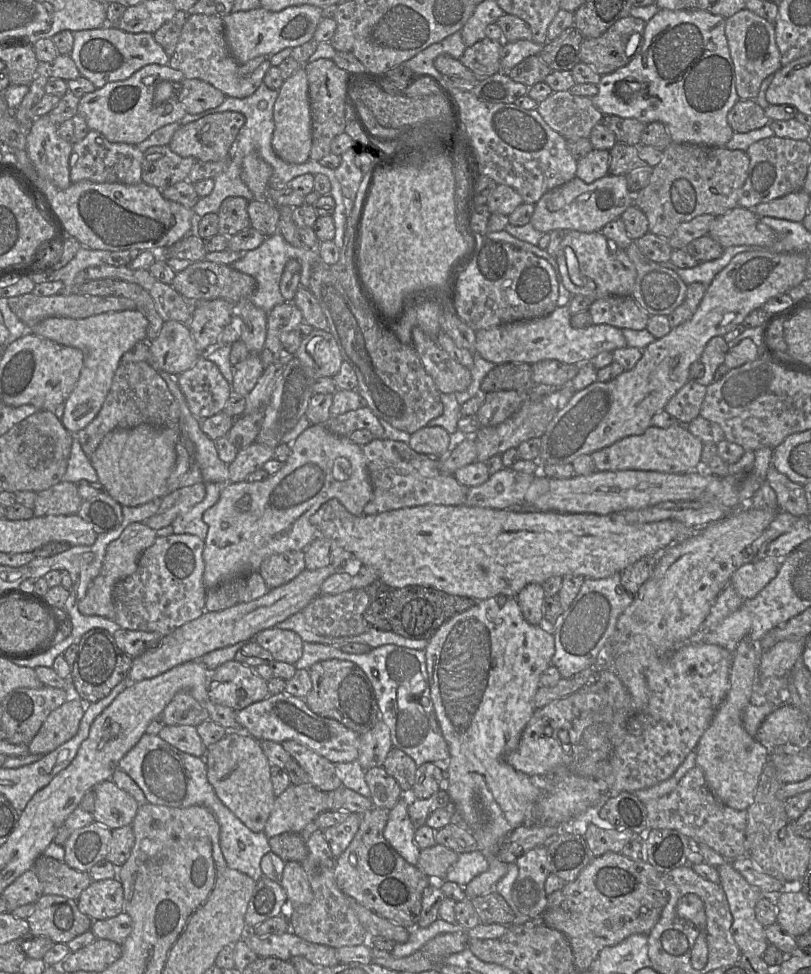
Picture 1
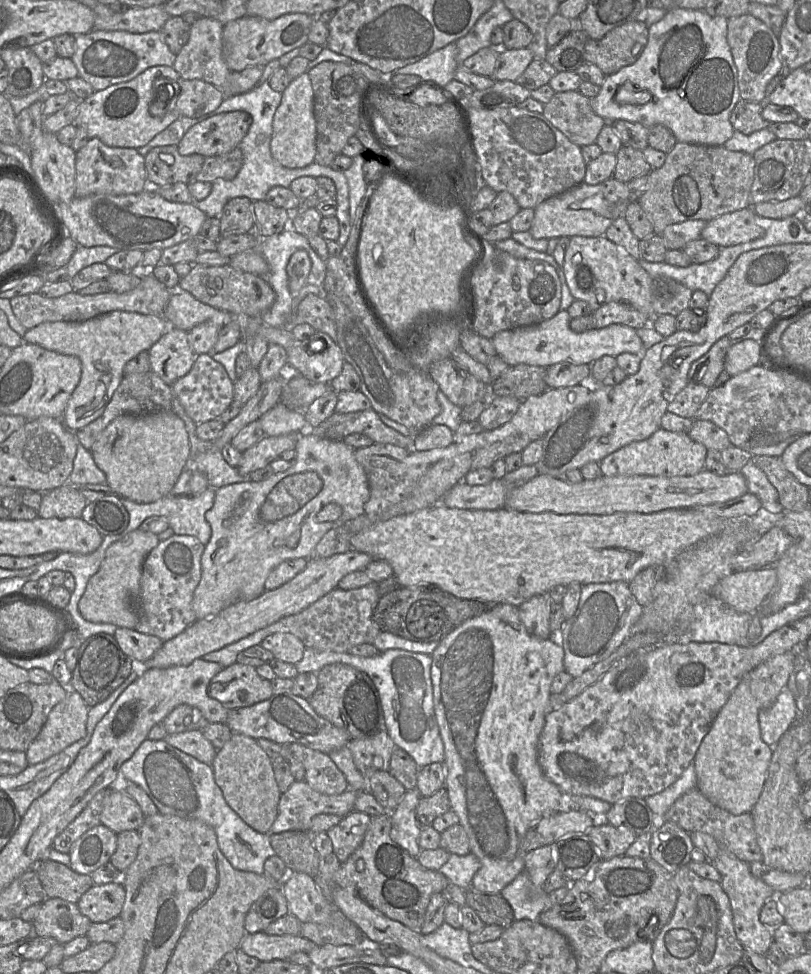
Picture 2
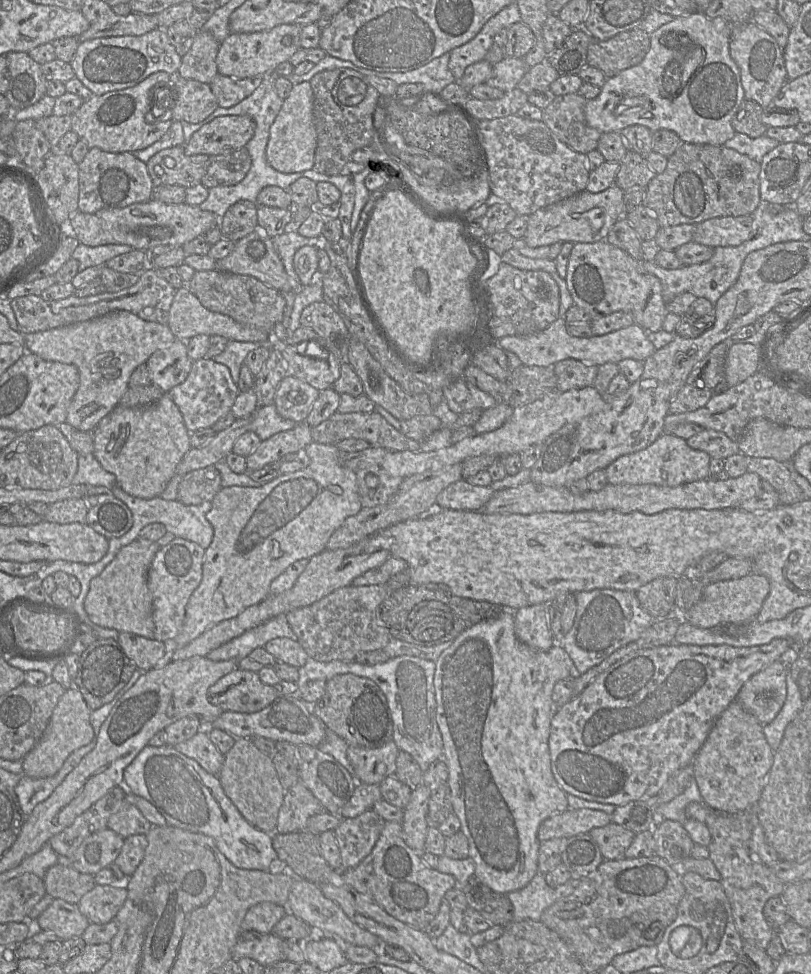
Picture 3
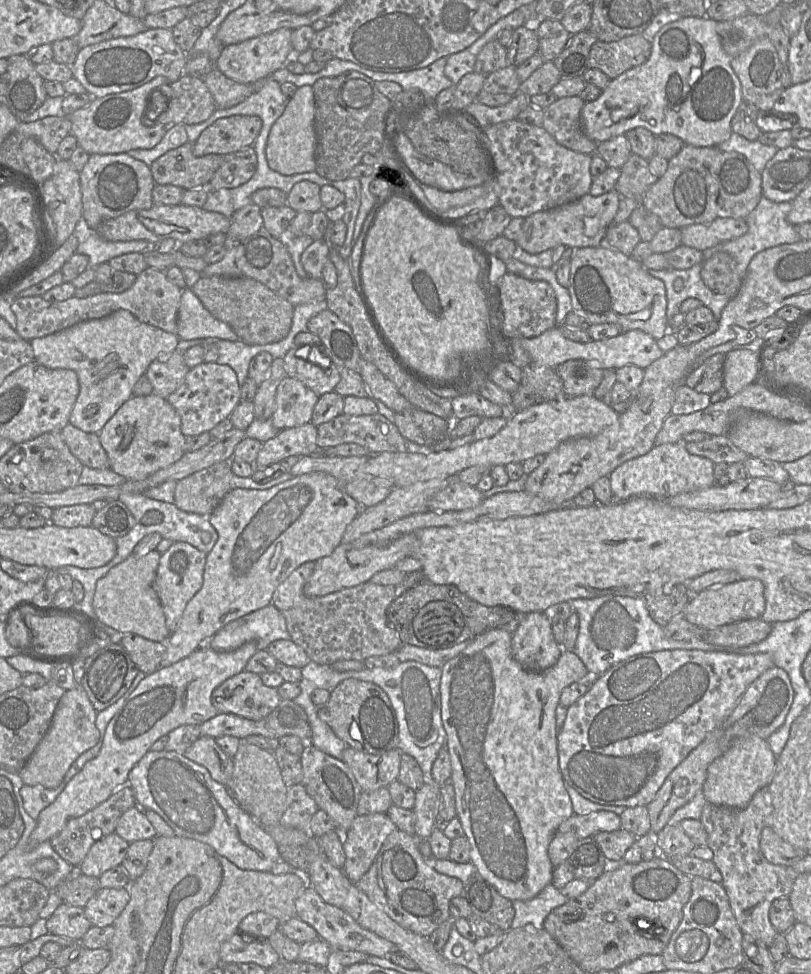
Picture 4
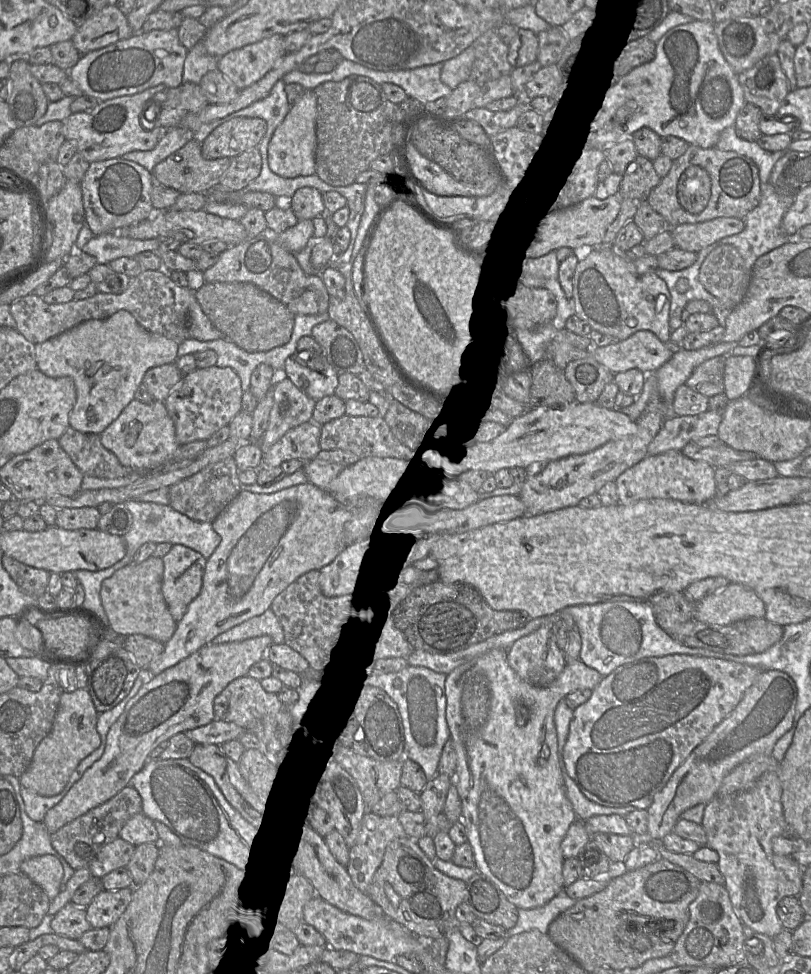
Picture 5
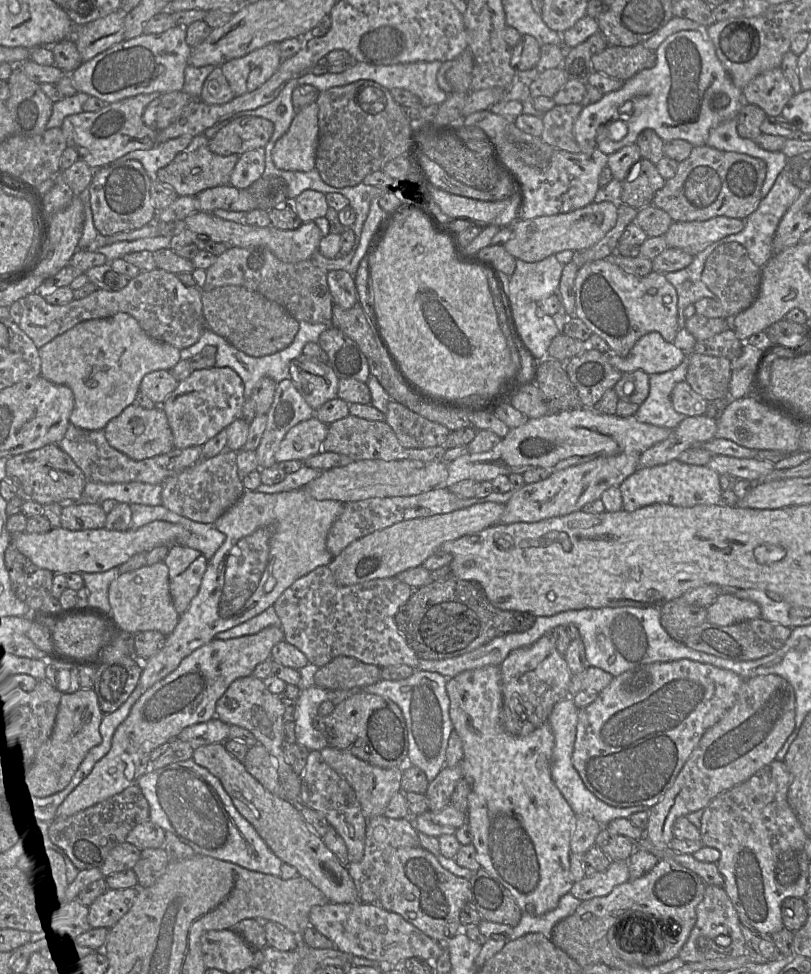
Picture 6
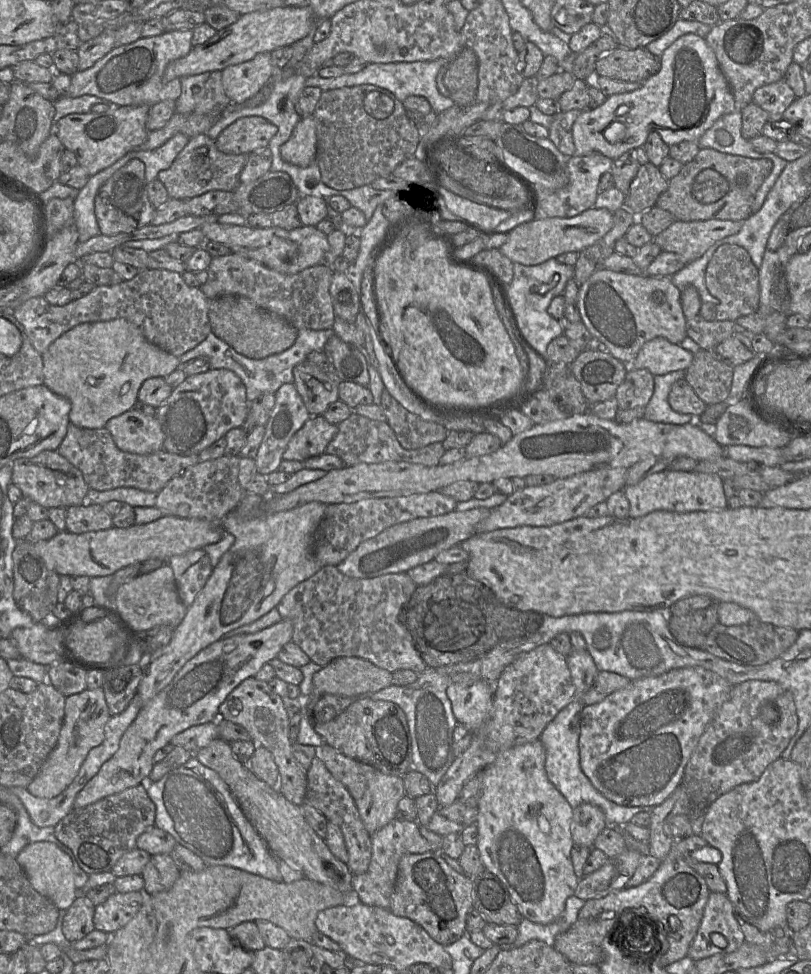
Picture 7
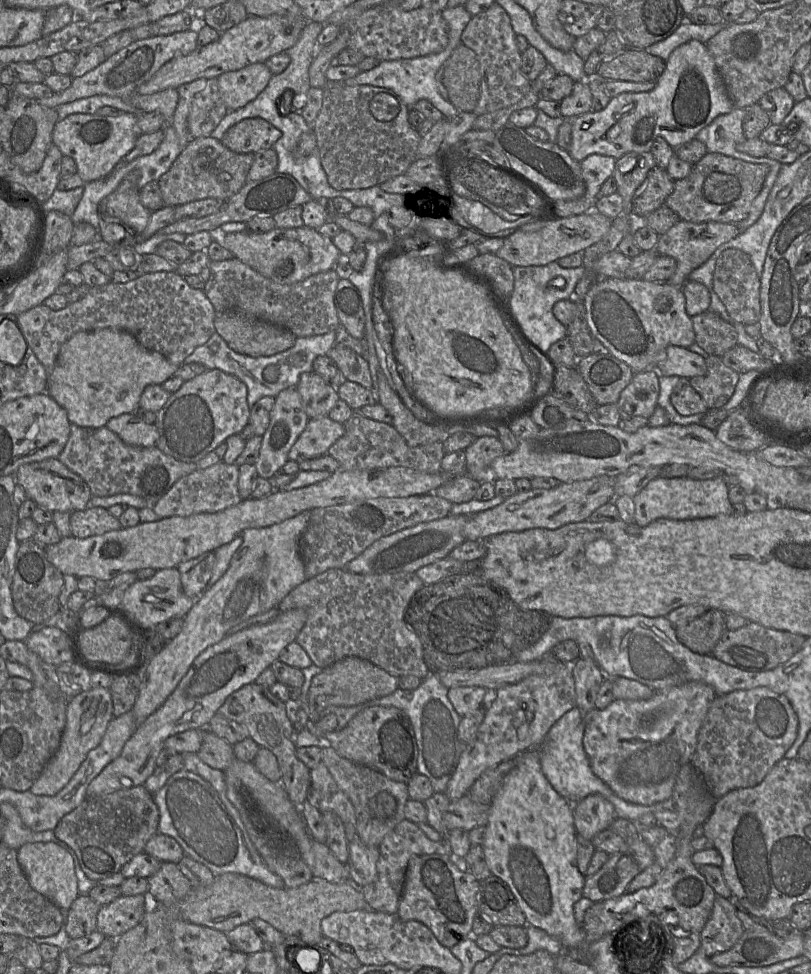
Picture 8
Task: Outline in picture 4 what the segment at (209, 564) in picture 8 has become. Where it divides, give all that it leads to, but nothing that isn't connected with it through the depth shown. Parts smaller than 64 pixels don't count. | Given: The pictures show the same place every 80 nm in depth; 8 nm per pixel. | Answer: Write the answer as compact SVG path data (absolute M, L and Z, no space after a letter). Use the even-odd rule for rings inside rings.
M174 542L161 554L153 588L160 599L170 633L176 630L186 605L203 585L206 556L207 554L187 542Z

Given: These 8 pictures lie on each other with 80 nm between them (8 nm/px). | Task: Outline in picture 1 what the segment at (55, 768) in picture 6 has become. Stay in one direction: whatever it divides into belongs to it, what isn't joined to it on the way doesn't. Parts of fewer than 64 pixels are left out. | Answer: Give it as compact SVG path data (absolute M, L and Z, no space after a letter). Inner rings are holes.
M71 695L60 707L46 718L35 737L28 744L28 751L34 755L46 755L73 738L85 712L86 704Z

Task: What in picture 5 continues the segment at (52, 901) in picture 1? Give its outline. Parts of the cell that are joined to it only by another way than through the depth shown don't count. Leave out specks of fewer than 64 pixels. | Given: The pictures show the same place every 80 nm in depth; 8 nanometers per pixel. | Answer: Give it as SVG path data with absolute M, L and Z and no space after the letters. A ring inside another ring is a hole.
M69 902L53 916L51 928L59 936L78 940L92 926L86 919L86 907Z

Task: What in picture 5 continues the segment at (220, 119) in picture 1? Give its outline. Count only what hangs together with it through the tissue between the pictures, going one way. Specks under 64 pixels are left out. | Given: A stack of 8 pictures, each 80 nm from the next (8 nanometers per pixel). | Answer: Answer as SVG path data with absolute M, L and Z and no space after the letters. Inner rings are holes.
M235 117L216 127L201 142L205 159L233 158L259 145L267 123L257 117Z

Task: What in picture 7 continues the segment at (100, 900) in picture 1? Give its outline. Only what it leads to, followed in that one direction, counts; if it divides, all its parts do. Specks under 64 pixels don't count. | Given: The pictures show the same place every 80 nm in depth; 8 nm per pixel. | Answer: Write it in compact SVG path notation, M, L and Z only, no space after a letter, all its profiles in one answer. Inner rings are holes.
M144 889L110 895L103 903L95 906L95 929L108 934L115 933L136 916L146 897Z

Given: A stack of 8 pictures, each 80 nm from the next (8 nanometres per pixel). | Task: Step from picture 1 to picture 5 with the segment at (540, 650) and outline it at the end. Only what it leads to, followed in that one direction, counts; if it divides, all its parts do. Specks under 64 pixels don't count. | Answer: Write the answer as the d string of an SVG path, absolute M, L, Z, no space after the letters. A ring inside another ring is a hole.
M492 649L452 670L446 675L445 717L450 731L450 739L453 742L457 754L457 765L453 775L453 783L456 785L462 804L461 821L466 829L468 842L473 848L475 868L478 872L490 878L504 893L506 898L517 908L532 909L545 905L560 891L564 890L562 875L564 856L561 843L570 826L578 819L571 802L569 801L562 778L563 763L558 752L557 733L554 723L554 713L557 704L569 693L579 689L593 690L603 679L603 676L595 669L587 666L580 658L566 662L561 674L549 685L544 687L533 686L523 681L510 667L507 659L507 650ZM522 709L528 711L528 720L524 725L517 724L517 713Z

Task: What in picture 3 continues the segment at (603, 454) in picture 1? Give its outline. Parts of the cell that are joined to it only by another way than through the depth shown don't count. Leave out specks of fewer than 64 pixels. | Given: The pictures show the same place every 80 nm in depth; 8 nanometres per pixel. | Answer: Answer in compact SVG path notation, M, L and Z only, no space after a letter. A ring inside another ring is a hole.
M663 432L648 447L617 458L604 471L608 483L613 485L654 484L676 487L708 478L710 459L711 456L707 452L691 448L687 440L672 433Z

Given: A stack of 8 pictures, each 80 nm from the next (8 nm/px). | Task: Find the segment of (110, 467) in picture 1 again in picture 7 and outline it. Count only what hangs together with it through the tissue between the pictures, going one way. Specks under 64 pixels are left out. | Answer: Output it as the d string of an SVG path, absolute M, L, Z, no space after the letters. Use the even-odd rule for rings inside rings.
M133 408L111 418L104 427L111 433L116 446L122 451L147 455L163 449L165 434L155 415L145 415Z

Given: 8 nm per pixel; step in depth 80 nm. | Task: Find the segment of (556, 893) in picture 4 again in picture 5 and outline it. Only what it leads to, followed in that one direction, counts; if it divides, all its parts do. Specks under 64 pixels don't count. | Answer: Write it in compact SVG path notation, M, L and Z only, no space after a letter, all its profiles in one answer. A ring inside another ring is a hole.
M562 890L543 906L532 909L518 908L517 923L513 928L507 930L507 937L532 929L546 934L550 923L562 912L573 906L575 902L576 900L570 898Z

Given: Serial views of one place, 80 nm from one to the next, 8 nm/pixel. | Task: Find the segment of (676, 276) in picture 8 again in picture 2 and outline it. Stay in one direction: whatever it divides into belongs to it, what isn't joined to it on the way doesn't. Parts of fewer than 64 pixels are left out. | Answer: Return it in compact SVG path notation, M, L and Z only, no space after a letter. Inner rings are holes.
M752 207L723 214L707 222L701 238L717 245L728 247L752 241L764 235L764 229L755 221Z

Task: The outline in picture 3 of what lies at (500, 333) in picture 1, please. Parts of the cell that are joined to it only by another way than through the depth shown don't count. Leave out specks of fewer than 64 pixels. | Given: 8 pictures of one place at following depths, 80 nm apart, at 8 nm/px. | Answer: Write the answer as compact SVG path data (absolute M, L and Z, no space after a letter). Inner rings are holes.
M557 318L546 329L528 335L505 336L497 341L504 351L516 354L525 366L553 367L565 359L575 359L596 366L605 363L618 364L624 359L634 359L644 362L656 348L647 337L646 331L637 324L610 332L602 336L592 335L589 338L578 338L568 334L565 318Z

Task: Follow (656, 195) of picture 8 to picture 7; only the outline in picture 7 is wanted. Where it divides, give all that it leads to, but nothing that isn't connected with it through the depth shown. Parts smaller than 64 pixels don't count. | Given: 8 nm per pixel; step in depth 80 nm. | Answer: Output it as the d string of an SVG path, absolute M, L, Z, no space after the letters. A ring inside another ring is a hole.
M648 162L642 165L625 195L625 204L637 217L656 205L658 197L667 190L668 180L659 167Z

